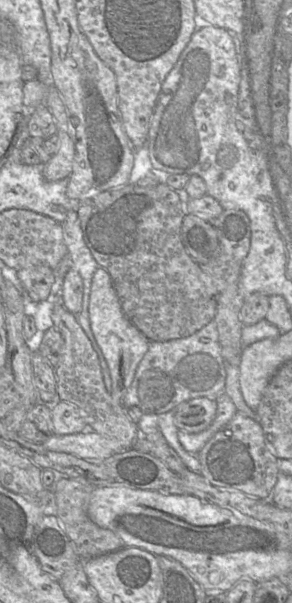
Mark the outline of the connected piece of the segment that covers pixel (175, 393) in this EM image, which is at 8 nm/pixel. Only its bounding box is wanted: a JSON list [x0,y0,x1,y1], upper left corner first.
[122,321,257,420]

